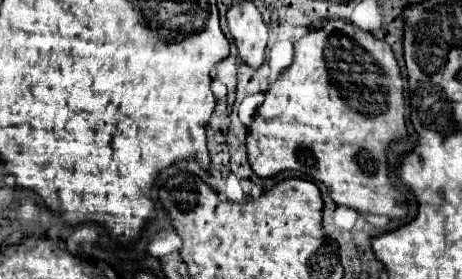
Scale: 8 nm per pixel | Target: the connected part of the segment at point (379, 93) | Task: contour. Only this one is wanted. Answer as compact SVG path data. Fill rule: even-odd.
M329 20L321 30L309 30L299 42L295 42L295 58L293 64L289 68L285 68L279 78L271 84L271 88L265 92L265 102L263 106L257 110L251 130L247 134L247 154L249 154L249 164L253 168L253 172L259 178L271 178L283 170L301 170L301 174L323 182L329 190L329 196L335 204L339 206L347 206L347 208L355 208L356 211L363 213L369 212L371 204L381 202L381 196L385 192L389 192L389 170L387 170L387 148L391 142L401 140L407 136L407 128L405 128L405 98L403 98L403 78L401 78L401 70L399 64L393 56L391 46L385 40L375 38L373 34L353 26L353 24L343 24L341 20Z

